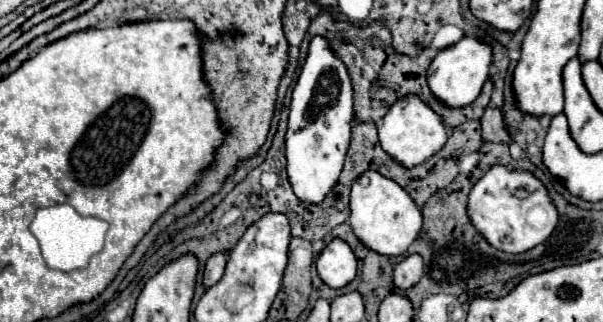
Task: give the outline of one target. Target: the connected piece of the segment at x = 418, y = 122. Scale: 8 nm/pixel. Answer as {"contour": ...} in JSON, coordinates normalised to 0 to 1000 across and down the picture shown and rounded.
{"contour":[[[678,295],[665,301],[652,320],[652,332],[642,345],[642,357],[629,382],[629,438],[632,457],[665,512],[685,519],[711,488],[718,488],[738,444],[741,444],[741,388],[735,382],[735,363],[725,357],[698,301]]]}

